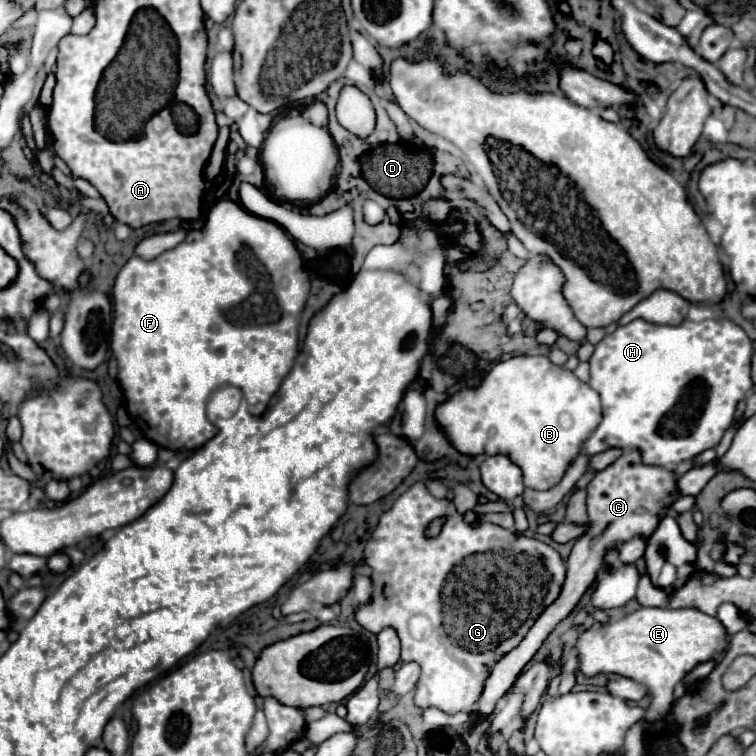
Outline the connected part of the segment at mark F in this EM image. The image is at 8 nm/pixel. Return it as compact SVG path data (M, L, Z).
M218 201L208 217L206 217L206 225L202 229L202 239L192 241L192 243L180 243L178 247L162 253L160 257L146 261L140 257L132 257L122 271L116 277L114 289L112 289L112 297L114 297L114 325L112 325L112 353L118 361L118 381L120 387L124 391L124 399L126 399L126 409L130 413L130 417L134 419L134 423L138 425L138 429L142 431L142 435L146 439L150 439L152 443L156 443L158 447L170 449L170 451L180 451L180 449L198 449L202 447L206 441L210 441L216 435L216 427L212 423L208 423L206 417L206 403L210 399L210 395L224 385L234 385L238 387L246 401L248 401L248 411L252 415L262 415L262 411L266 409L266 403L270 401L270 395L274 395L274 391L278 391L282 379L288 375L288 371L294 365L296 355L301 351L299 349L299 327L298 319L302 313L302 307L308 299L308 289L310 289L310 275L304 269L302 257L298 253L298 249L294 247L292 239L288 237L288 233L284 231L284 227L280 227L278 223L270 221L270 219L262 219L258 215L252 215L250 211L246 211L244 207L240 207L234 201Z

